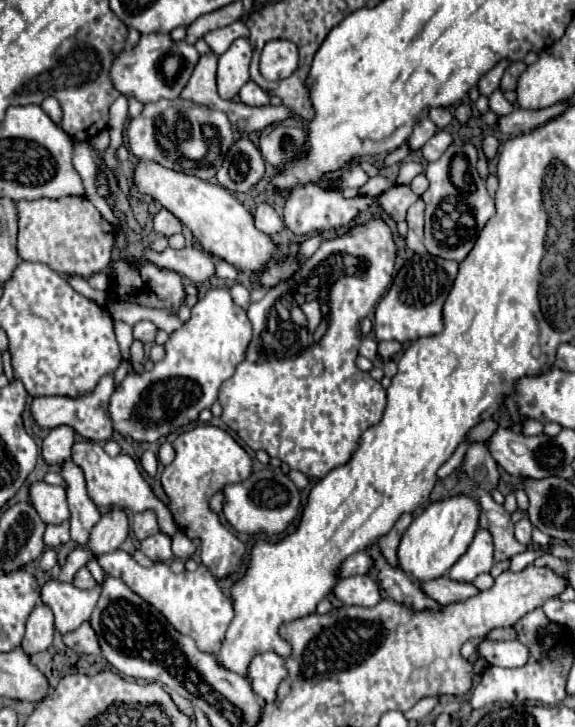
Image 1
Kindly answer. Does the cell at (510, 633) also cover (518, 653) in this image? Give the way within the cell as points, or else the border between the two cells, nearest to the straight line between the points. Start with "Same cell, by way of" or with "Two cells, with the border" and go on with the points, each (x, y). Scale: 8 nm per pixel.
Two cells, with the border (485, 639), (500, 642), (505, 642), (508, 640), (519, 640)

